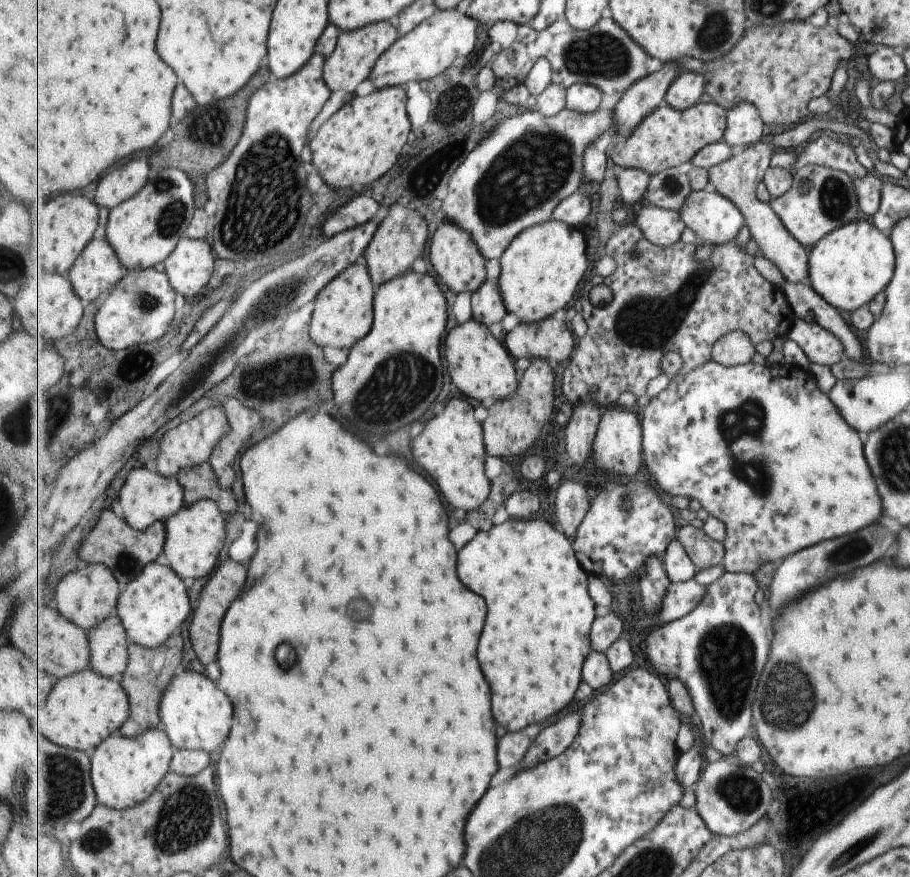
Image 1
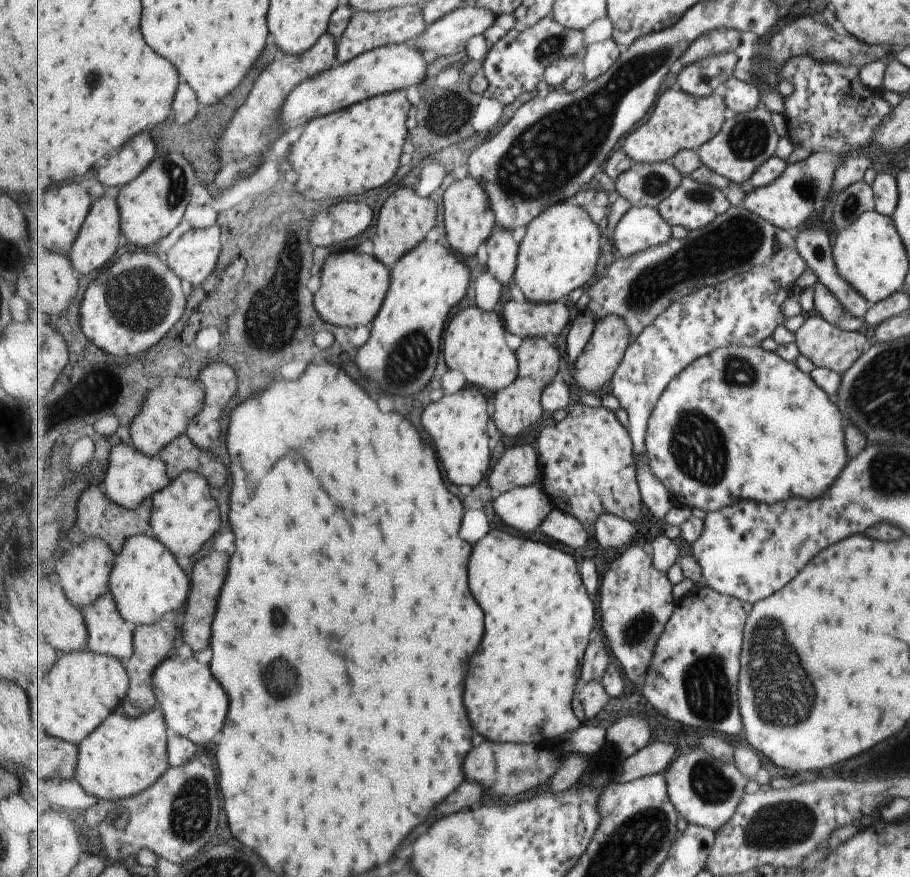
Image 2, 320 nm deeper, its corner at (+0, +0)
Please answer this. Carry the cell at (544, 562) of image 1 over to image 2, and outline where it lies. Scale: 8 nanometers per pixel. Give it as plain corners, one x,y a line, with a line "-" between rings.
493,529
486,537
475,546
475,558
471,558
471,590
475,594
475,598
479,598
479,604
483,606
485,614
487,614
487,638
483,638
483,646
479,646
479,652
475,654
475,662
471,662
471,674
467,676
467,710
471,716
471,722
475,726
475,730
479,734
483,734
487,740
495,740
496,743
508,742
515,744
529,744
530,742
543,742
552,740
553,736
561,736
565,732
573,732
579,730
583,720
579,720
573,712
571,700
573,700
573,692
579,688
575,688
577,680
582,678
583,658
585,658
585,650
589,646
591,640
591,632
596,628
595,614
597,608
581,580
582,574
577,570
577,562
571,554
553,548
545,542
536,542
529,536
515,536
507,530

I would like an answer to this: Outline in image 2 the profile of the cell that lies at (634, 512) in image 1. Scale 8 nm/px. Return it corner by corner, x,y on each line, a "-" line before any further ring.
553,509
539,528
547,538
561,542
569,548
583,548
587,544
588,530
574,516

